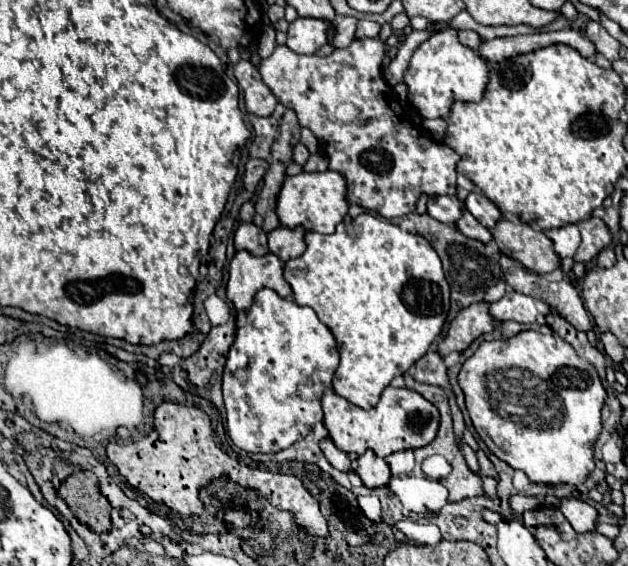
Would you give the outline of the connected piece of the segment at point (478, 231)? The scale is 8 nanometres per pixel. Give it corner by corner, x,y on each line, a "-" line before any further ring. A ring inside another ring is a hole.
463,213
463,217
457,221
457,229
465,235
465,237
471,237
471,239
477,239
477,241
483,241
483,243
491,243
493,237
491,237
491,231
483,225
479,225
479,221
475,221
475,217
471,217
471,213

